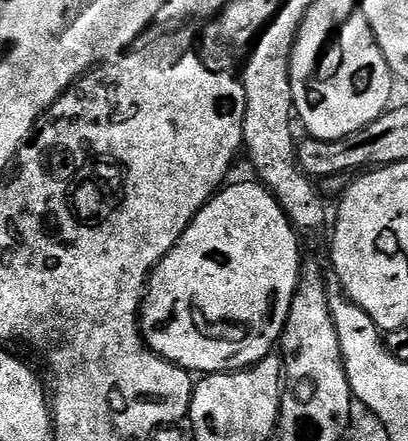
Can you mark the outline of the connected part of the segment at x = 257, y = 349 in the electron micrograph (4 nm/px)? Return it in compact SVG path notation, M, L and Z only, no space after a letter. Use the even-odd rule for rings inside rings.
M252 181L252 183L228 182L226 186L211 196L208 203L197 213L197 217L193 217L189 229L185 229L185 233L181 233L177 245L173 245L173 249L169 249L169 253L165 253L165 257L155 266L150 279L147 280L147 293L143 296L143 306L139 316L139 329L144 343L162 359L167 359L170 363L176 363L178 367L185 371L192 373L204 371L204 376L207 377L225 371L246 371L248 367L253 367L266 359L276 350L277 344L280 342L283 326L289 317L291 302L299 284L301 258L299 259L298 237L300 238L296 228L291 226L291 220L281 209L281 205L276 201L275 196L262 183L258 181Z

